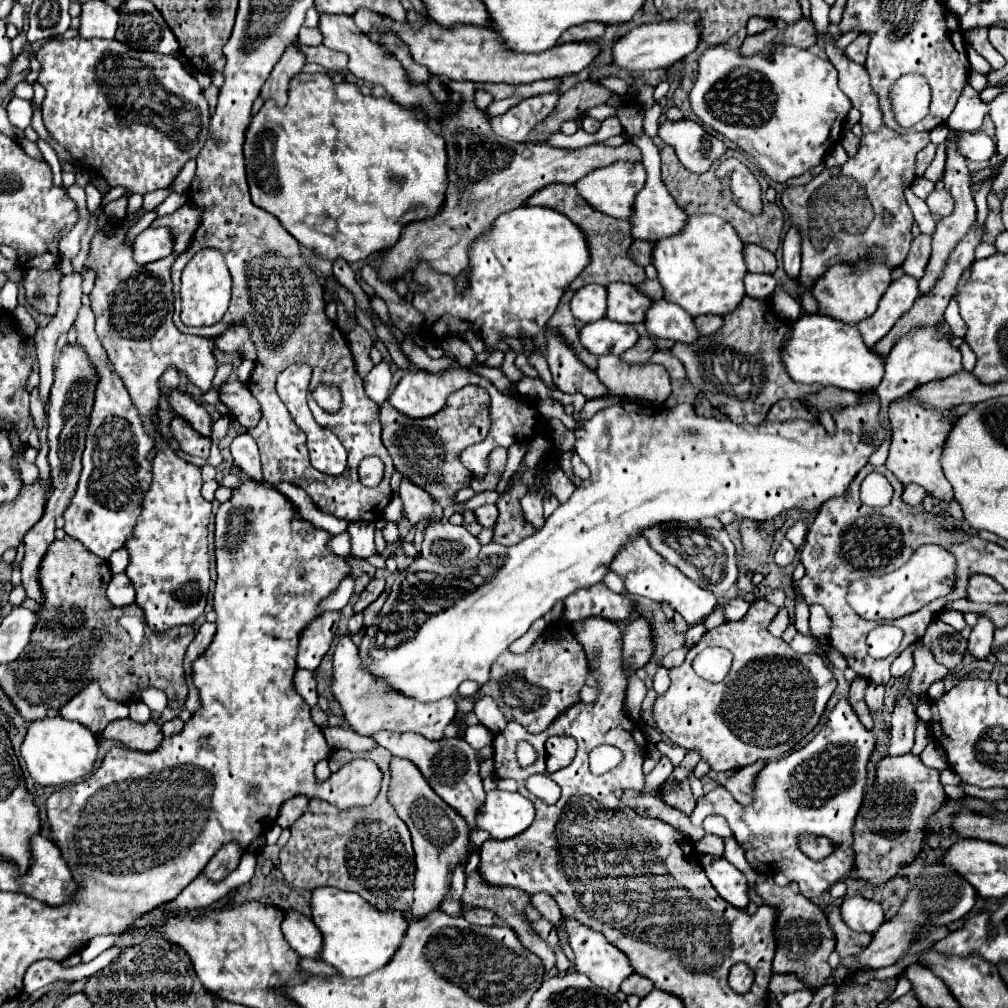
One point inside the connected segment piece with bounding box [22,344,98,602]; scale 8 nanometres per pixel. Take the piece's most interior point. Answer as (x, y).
(72, 397)

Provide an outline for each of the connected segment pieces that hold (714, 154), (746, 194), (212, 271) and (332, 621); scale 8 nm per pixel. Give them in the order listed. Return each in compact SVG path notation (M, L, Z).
M684 118L678 122L666 120L658 136L676 150L678 160L694 174L704 174L726 152L726 144L706 132L698 122Z
M736 158L722 160L722 164L716 168L716 174L718 178L730 176L730 190L734 192L734 200L736 204L740 204L740 208L752 214L760 214L763 206L760 184L740 160Z
M202 248L186 264L180 278L180 296L182 296L182 322L188 326L212 326L220 322L230 304L230 272L224 262L224 254L214 248Z
M324 612L320 618L304 630L300 636L300 646L298 646L298 668L306 670L316 670L318 664L322 662L322 656L328 652L332 640L336 638L340 622L340 612Z

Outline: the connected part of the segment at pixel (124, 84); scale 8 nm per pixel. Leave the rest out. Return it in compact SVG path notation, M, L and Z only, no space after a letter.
M76 36L72 40L46 42L38 50L36 58L42 66L38 82L46 90L42 116L48 134L82 168L98 172L112 188L122 186L126 188L126 194L146 194L168 188L182 166L196 158L208 140L208 102L196 78L176 56L132 50L118 40L84 40Z

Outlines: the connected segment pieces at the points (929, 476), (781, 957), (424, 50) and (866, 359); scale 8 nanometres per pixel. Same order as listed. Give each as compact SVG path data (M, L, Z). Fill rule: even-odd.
M912 398L904 400L904 402L894 402L888 410L894 434L892 434L892 442L890 442L890 454L886 460L886 468L902 482L902 484L920 484L926 492L950 502L952 500L952 486L946 480L942 466L940 466L940 454L942 454L942 446L944 440L948 436L948 430L952 428L954 418L950 418L946 424L942 422L942 416L946 416L946 412L936 412L932 408L924 408L918 402L914 402Z
M758 874L756 882L756 892L764 900L764 904L772 906L778 916L774 924L774 938L776 938L776 954L772 962L772 972L774 974L796 974L798 980L812 984L812 986L824 986L830 976L832 968L828 964L828 956L834 950L836 938L828 926L828 920L822 912L820 906L812 904L806 900L796 882L790 882L788 886L778 886L772 876L768 874Z
M358 8L356 24L362 34L366 34L372 42L382 44L384 34L388 30L396 34L396 38L410 50L414 62L426 66L432 76L446 76L450 80L470 80L470 82L508 82L508 84L530 84L536 80L576 74L584 66L588 66L598 56L598 46L588 42L564 42L546 50L544 54L516 54L504 50L492 30L474 24L452 24L440 26L436 22L428 22L422 28L416 28L410 20L398 22L392 20L386 26L386 16L368 8Z
M802 314L792 324L792 334L780 350L788 376L798 384L836 386L852 392L874 392L884 374L884 360L864 346L854 324L844 324L822 314Z

